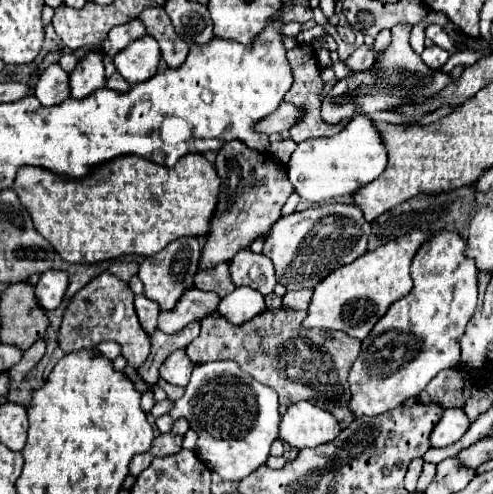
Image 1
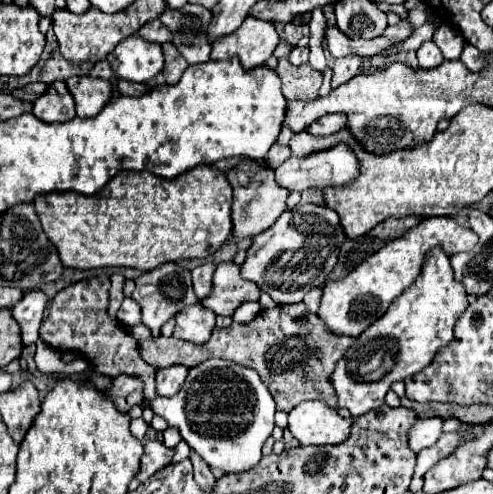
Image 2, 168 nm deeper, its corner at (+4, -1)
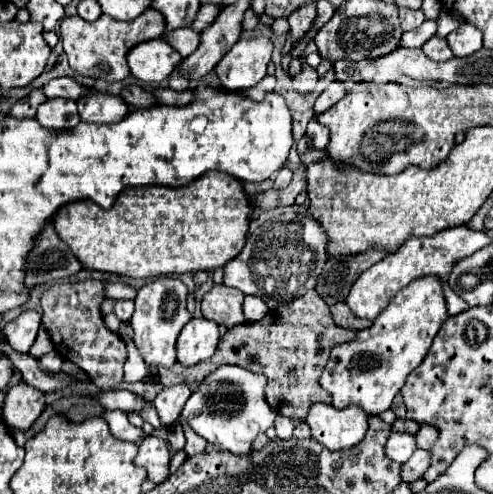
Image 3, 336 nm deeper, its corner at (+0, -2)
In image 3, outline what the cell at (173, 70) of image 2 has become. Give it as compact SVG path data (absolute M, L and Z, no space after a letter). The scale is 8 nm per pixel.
M177 68L173 74L171 74L171 78L169 78L169 88L171 88L171 90L177 90L177 92L189 90L189 80L181 76L179 68Z

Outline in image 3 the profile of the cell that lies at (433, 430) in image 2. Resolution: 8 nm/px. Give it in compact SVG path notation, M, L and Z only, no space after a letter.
M393 432L389 436L389 442L385 444L385 454L389 460L403 464L405 460L409 460L409 456L415 452L415 438L413 434L405 434L405 432Z

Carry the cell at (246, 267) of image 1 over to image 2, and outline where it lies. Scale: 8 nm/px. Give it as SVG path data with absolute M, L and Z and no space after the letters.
M235 261L217 265L213 275L213 293L201 303L217 315L233 315L237 305L245 301L259 301L261 291L251 281L241 279L241 267Z

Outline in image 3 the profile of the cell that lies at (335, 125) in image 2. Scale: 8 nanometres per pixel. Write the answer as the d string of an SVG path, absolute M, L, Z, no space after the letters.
M311 118L309 126L307 126L307 136L311 138L315 148L325 148L329 142L329 130L325 126L321 126L315 118Z

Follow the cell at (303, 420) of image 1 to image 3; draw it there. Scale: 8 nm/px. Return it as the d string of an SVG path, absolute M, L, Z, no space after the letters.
M313 404L305 422L311 428L311 436L329 450L349 450L357 446L369 428L369 414L357 404L343 410L331 404Z

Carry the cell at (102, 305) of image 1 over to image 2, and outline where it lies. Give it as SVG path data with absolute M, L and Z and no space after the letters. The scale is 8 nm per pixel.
M95 277L91 281L77 281L69 287L65 287L63 291L59 291L53 297L49 315L43 321L39 335L47 345L51 345L57 351L79 351L103 375L117 377L119 373L129 373L129 375L141 377L145 383L145 397L153 399L153 397L157 397L153 367L145 365L145 361L141 361L137 339L109 315L109 311L107 311L109 287L111 287L111 283L107 277L105 279Z

